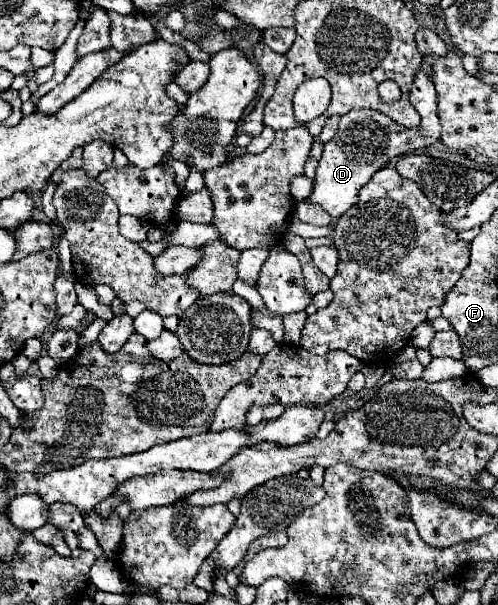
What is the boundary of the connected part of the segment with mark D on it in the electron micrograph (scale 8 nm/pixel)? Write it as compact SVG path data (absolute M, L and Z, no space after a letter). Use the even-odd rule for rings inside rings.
M421 69L419 75L415 77L415 83L409 89L409 100L421 115L421 125L417 129L401 127L393 119L381 117L381 113L373 109L359 109L343 115L335 137L327 141L323 147L323 155L317 167L317 177L313 181L313 193L309 201L319 203L333 219L337 219L357 203L359 189L373 177L373 173L383 169L391 159L399 155L415 153L439 141L441 127L439 127L435 99L437 99L435 87L429 81L429 75Z

